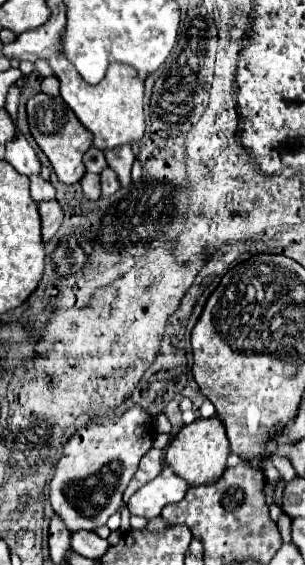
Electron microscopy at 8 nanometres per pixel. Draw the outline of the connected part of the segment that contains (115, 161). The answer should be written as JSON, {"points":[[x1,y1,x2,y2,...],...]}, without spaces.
{"points":[[119,146,119,148,107,150,105,158,107,158,107,164,115,170,119,184,123,188,129,186,131,184,131,166,135,162,135,154,133,154,131,146]]}

